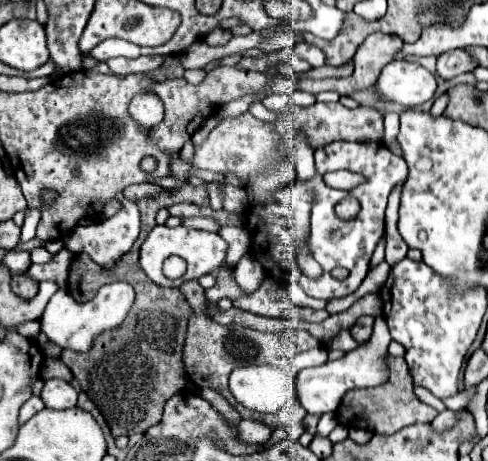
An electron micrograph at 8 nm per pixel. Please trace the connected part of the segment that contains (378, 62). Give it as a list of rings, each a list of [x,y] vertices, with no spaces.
[[[383,33],[371,34],[356,50],[356,70],[350,78],[324,78],[324,80],[298,78],[296,88],[312,94],[334,90],[346,96],[366,90],[376,82],[376,78],[380,76],[380,70],[390,63],[400,46],[402,46],[402,40],[396,36]]]

